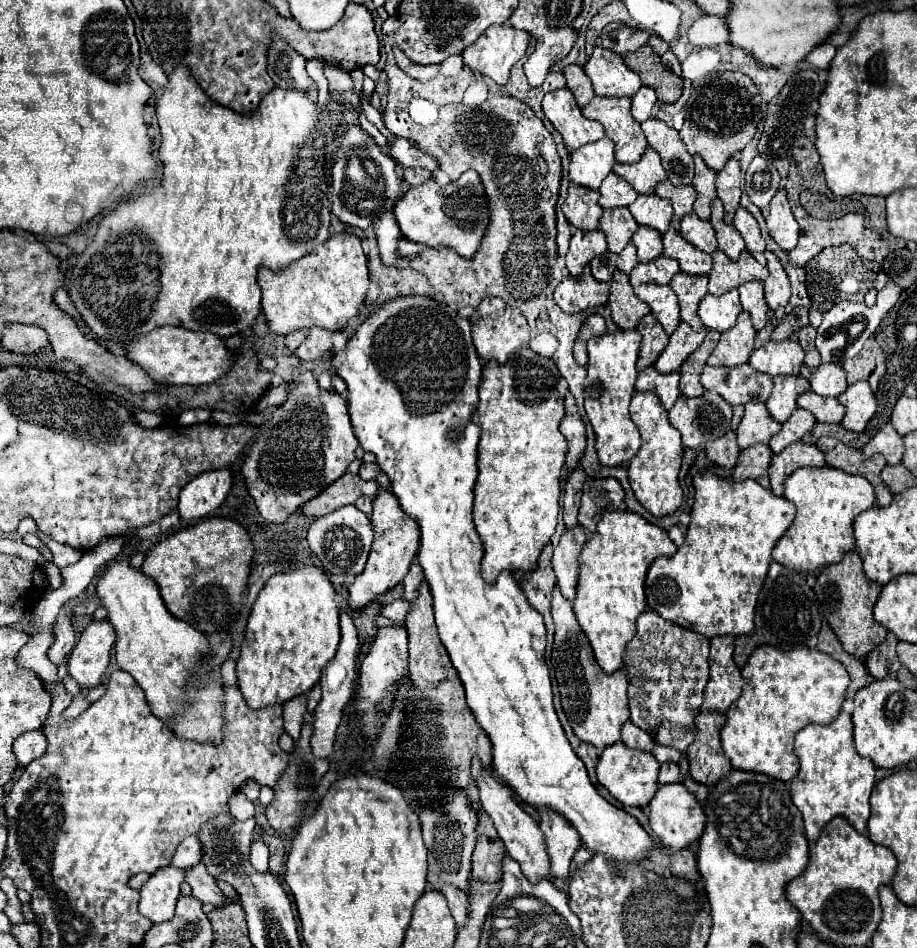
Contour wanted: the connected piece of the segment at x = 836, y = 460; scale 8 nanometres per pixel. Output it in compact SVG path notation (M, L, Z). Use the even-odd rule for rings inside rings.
M821 437L817 441L817 447L825 453L825 461L829 467L837 467L853 475L863 475L875 487L875 497L877 497L879 507L887 507L891 503L893 495L889 487L879 479L879 473L885 467L885 457L873 455L867 459L861 451L847 447L835 437Z

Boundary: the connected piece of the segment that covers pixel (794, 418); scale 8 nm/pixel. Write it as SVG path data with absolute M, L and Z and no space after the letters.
M797 407L797 409L791 413L791 417L783 423L781 431L771 437L769 449L771 449L773 453L779 453L779 451L785 449L789 443L799 441L807 431L811 431L813 425L815 425L813 413L809 413L809 411Z

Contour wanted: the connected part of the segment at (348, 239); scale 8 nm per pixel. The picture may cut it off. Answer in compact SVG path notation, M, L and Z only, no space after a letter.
M335 233L325 243L317 245L313 253L307 253L277 273L261 267L259 285L263 291L261 309L271 331L279 335L287 335L301 327L339 331L357 315L357 309L365 301L365 293L369 289L369 269L363 243L353 233Z

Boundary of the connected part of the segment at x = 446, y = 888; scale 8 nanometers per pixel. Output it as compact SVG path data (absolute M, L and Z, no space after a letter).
M443 885L439 891L445 895L457 927L461 927L465 923L465 915L467 915L467 893L453 885Z

